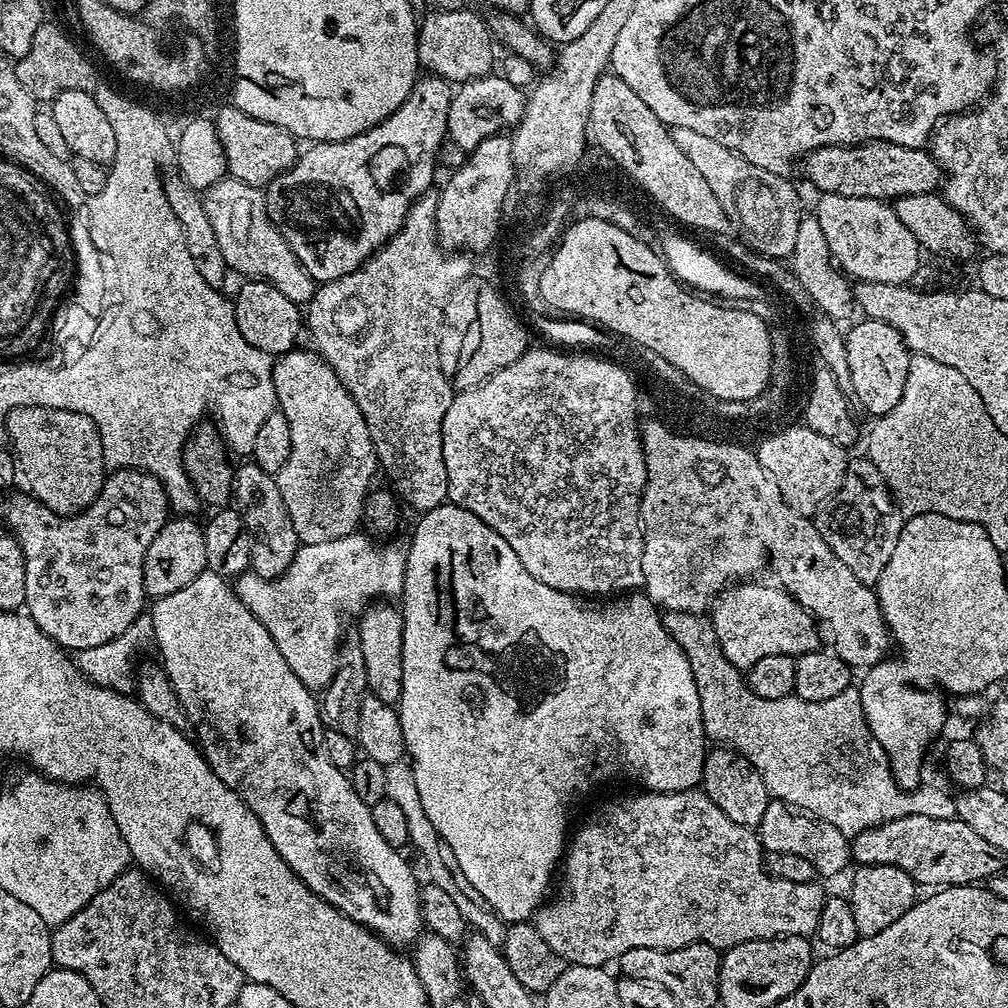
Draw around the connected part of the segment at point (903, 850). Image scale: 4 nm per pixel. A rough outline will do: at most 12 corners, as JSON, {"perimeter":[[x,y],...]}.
{"perimeter":[[914,814],[851,837],[857,865],[932,890],[979,885],[1005,856],[961,820]]}

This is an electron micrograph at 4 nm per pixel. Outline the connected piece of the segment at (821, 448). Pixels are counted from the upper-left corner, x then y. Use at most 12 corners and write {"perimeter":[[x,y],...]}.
{"perimeter":[[797,422],[755,445],[791,508],[812,514],[849,471],[844,446]]}

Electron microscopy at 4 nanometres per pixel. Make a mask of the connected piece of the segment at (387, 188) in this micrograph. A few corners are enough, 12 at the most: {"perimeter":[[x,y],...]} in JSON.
{"perimeter":[[449,81],[316,142],[262,192],[312,281],[404,227],[446,140]]}

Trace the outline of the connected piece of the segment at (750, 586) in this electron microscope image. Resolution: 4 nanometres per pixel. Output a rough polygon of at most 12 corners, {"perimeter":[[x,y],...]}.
{"perimeter":[[737,582],[711,605],[722,654],[758,658],[821,647],[804,607],[779,587]]}

